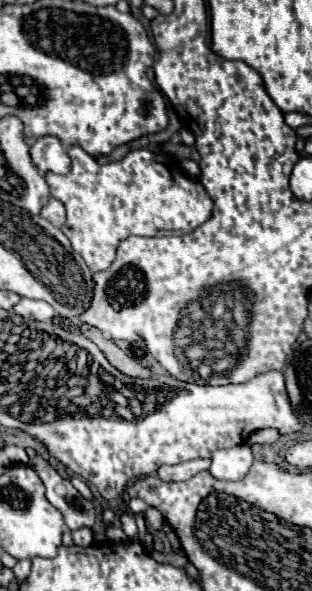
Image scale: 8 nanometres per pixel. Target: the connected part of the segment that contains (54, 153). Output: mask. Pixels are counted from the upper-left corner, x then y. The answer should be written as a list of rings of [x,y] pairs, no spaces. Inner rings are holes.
[[[43,136],[31,146],[31,158],[39,172],[69,174],[69,154],[57,136]]]

